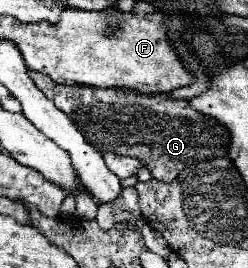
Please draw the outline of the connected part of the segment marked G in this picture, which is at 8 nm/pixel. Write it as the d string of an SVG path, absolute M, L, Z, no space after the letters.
M30 71L30 77L38 89L76 123L78 131L92 147L100 153L112 151L140 159L140 163L150 169L150 175L162 183L174 181L184 167L196 161L216 159L228 153L228 129L210 115L194 111L186 99L172 99L168 93L146 95L134 89L58 85L38 71Z

